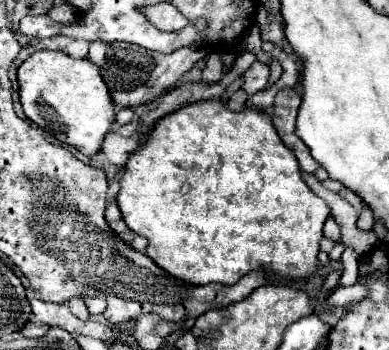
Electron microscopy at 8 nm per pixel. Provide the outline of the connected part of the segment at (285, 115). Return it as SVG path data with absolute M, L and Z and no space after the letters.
M280 90L276 100L274 100L274 110L272 110L272 122L282 138L282 142L296 154L300 168L304 172L316 172L320 164L312 158L308 146L294 134L294 122L296 122L296 112L300 106L300 94L296 90Z

